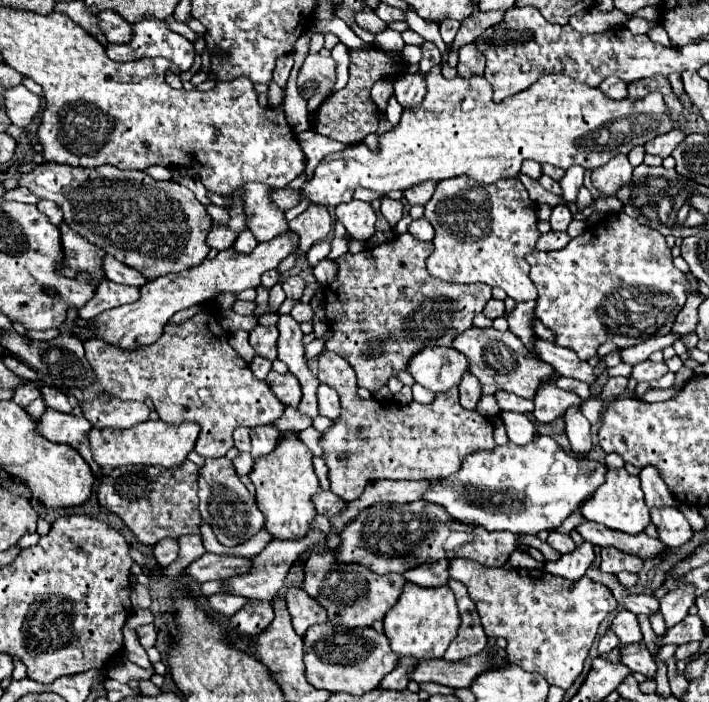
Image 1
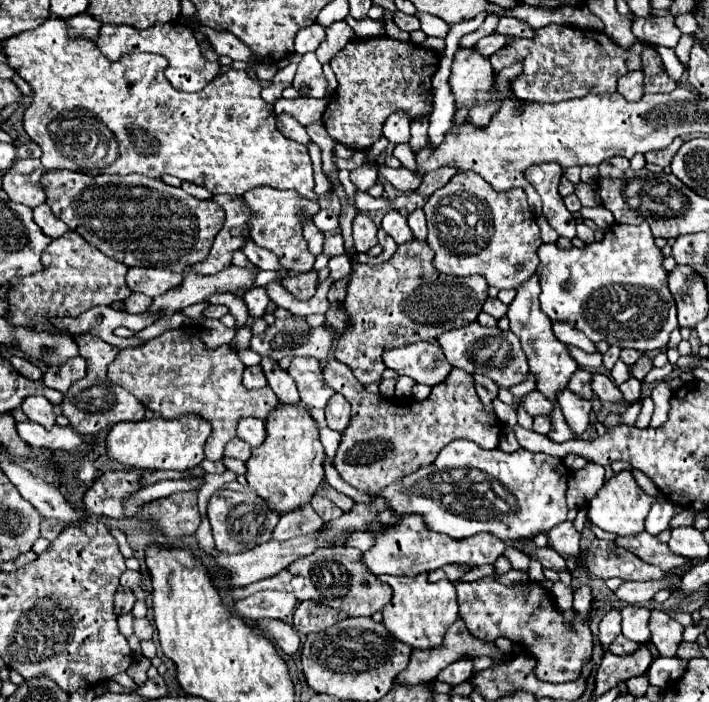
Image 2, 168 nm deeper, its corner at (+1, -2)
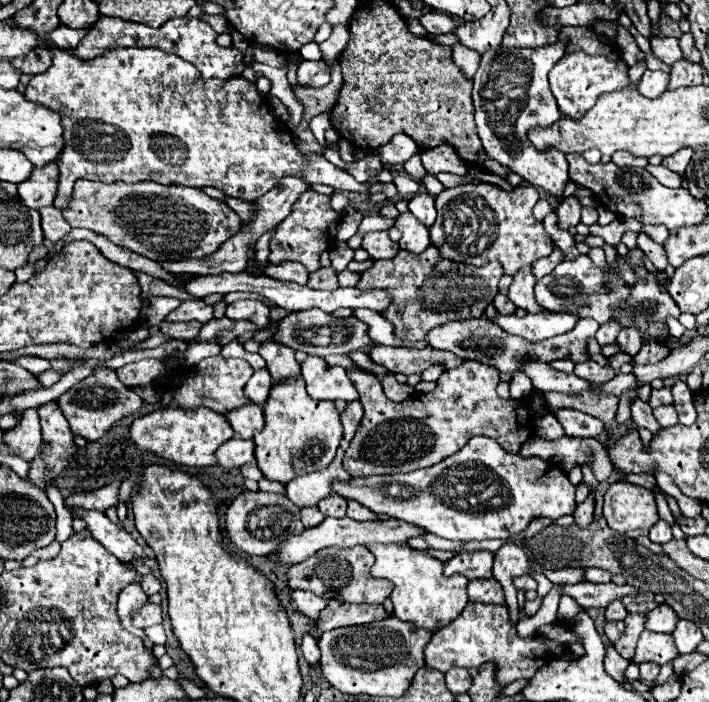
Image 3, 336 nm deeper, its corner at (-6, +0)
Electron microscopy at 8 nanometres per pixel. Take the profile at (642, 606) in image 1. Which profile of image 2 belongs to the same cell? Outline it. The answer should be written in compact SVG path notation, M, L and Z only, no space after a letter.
M652 609L650 611L648 627L652 633L652 643L656 643L660 655L662 657L674 657L676 649L682 641L684 627L678 621L674 621L664 609Z

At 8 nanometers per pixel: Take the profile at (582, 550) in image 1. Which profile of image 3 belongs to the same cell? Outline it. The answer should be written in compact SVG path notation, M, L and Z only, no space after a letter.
M609 645L607 647L607 657L605 657L605 669L607 669L607 673L615 679L615 681L619 681L621 685L625 685L625 669L627 669L627 661L623 661L621 659L621 655L613 649L613 645Z

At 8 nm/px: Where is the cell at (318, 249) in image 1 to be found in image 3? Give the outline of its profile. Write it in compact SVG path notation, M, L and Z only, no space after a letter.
M369 215L363 219L359 233L369 233L369 231L389 231L395 225L397 217L381 217L381 215Z

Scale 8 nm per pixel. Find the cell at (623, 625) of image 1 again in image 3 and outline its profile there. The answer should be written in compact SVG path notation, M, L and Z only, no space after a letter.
M657 605L647 613L647 629L657 633L673 633L679 621L679 615L669 605Z

